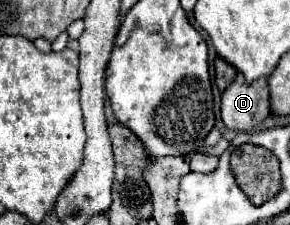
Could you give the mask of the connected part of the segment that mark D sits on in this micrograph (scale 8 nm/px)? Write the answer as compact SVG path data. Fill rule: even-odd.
M237 73L233 83L221 95L221 119L227 129L249 131L255 129L271 111L271 97L267 77L245 83Z

